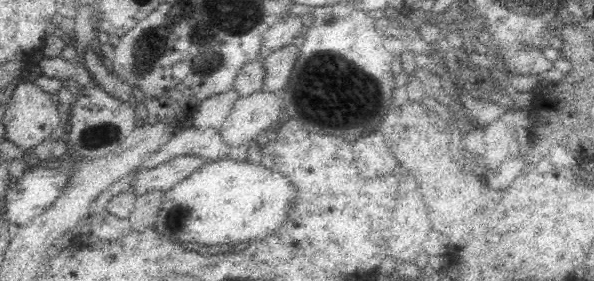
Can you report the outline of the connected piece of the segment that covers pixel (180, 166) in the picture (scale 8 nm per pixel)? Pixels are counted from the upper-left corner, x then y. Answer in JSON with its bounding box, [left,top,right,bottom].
[131,155,205,197]

